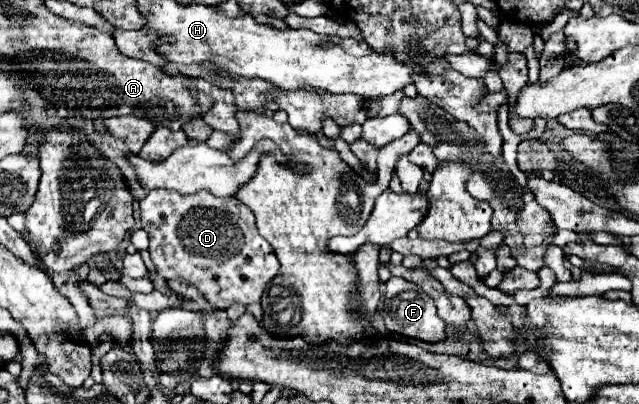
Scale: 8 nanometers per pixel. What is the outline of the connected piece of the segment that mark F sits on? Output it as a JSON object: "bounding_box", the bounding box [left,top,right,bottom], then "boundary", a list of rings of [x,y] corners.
{"bounding_box":[382,277,446,343],"boundary":[[[390,277],[390,281],[386,283],[386,301],[384,301],[382,315],[390,331],[404,333],[406,337],[420,339],[426,343],[438,343],[446,339],[446,325],[438,317],[432,297],[428,297],[416,283],[406,281],[402,277]]]}

